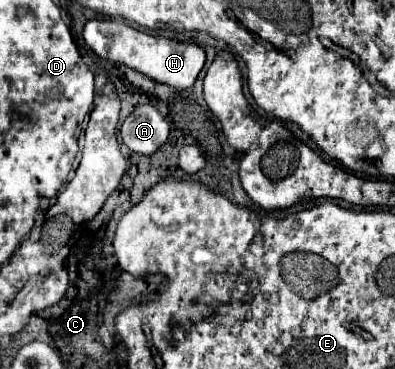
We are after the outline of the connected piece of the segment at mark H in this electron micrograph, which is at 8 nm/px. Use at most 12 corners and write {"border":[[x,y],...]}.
{"border":[[91,19],[83,39],[123,63],[177,91],[205,65],[195,43]]}

